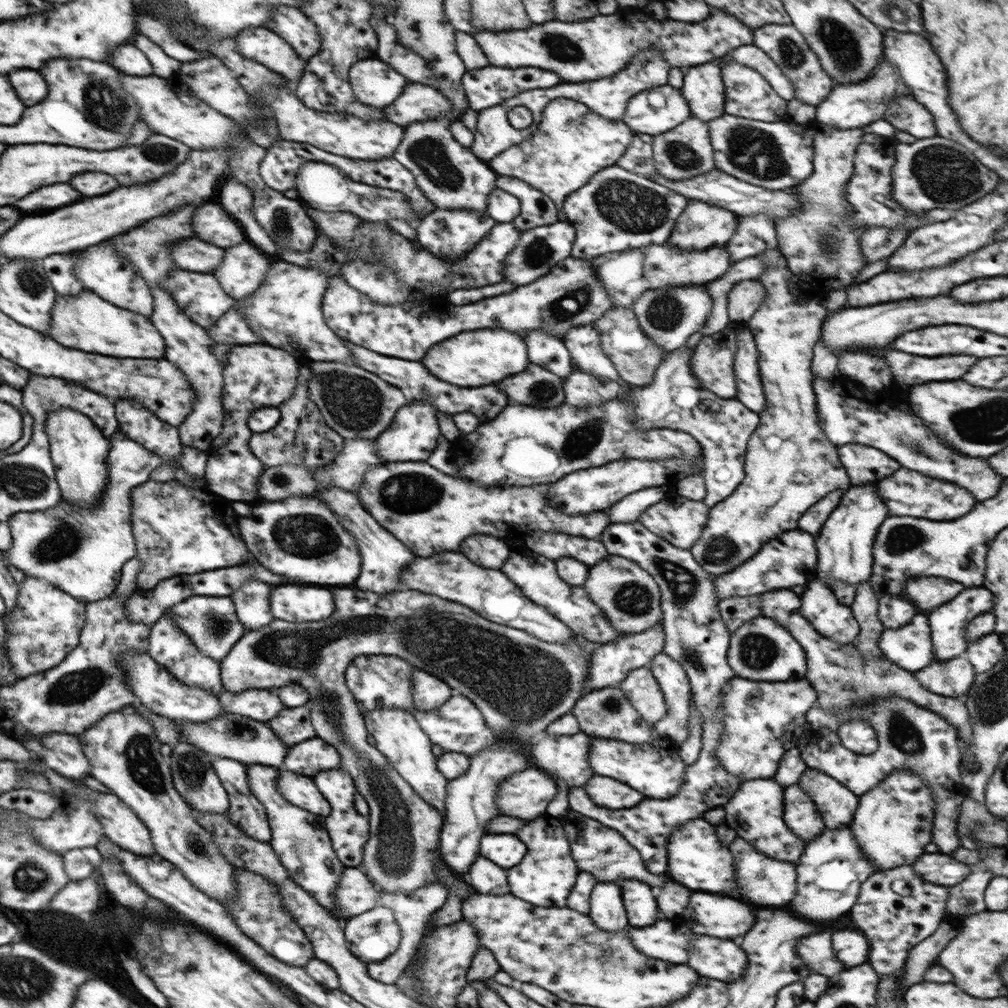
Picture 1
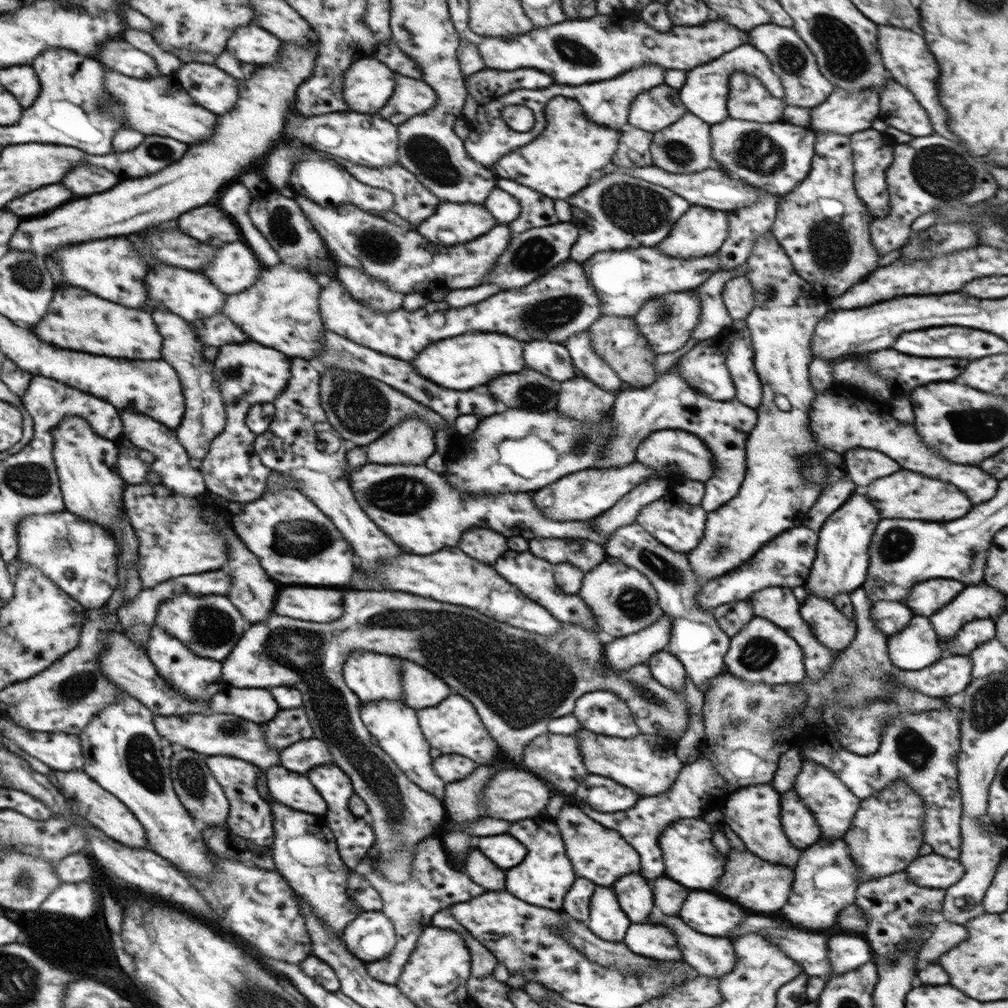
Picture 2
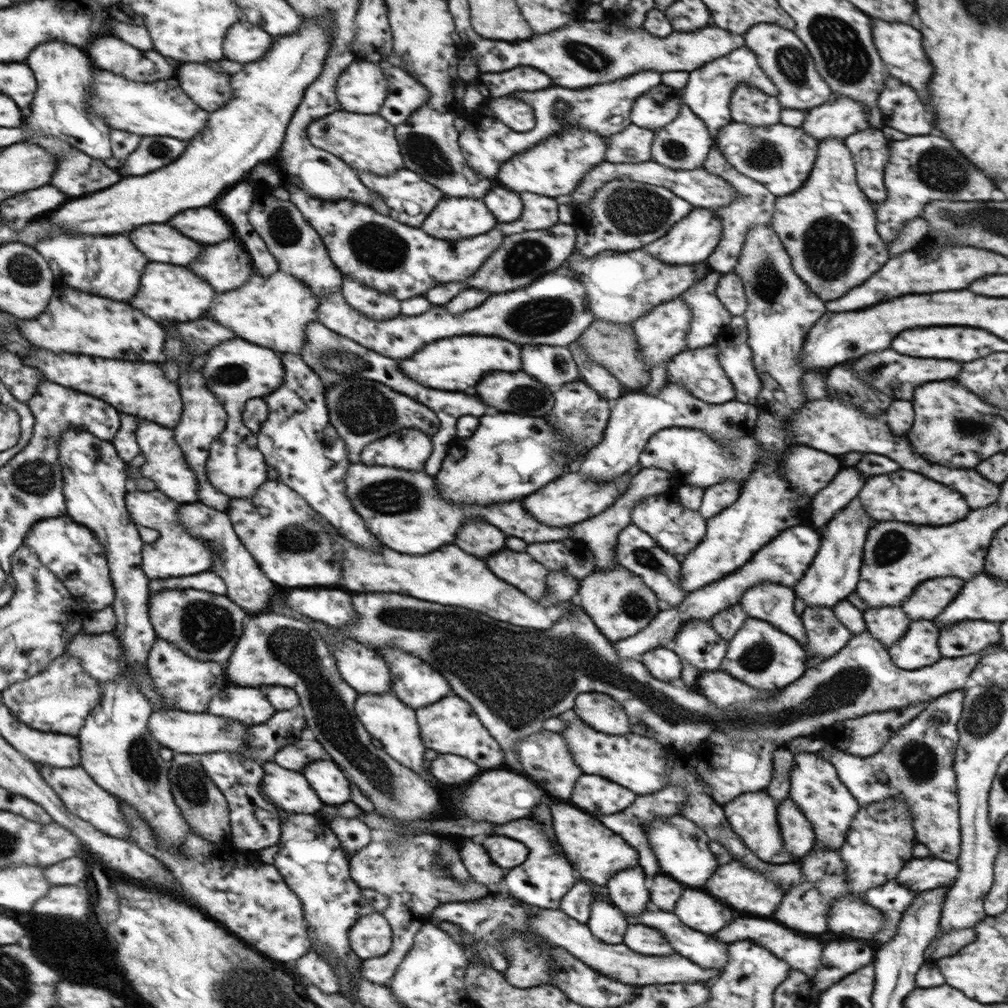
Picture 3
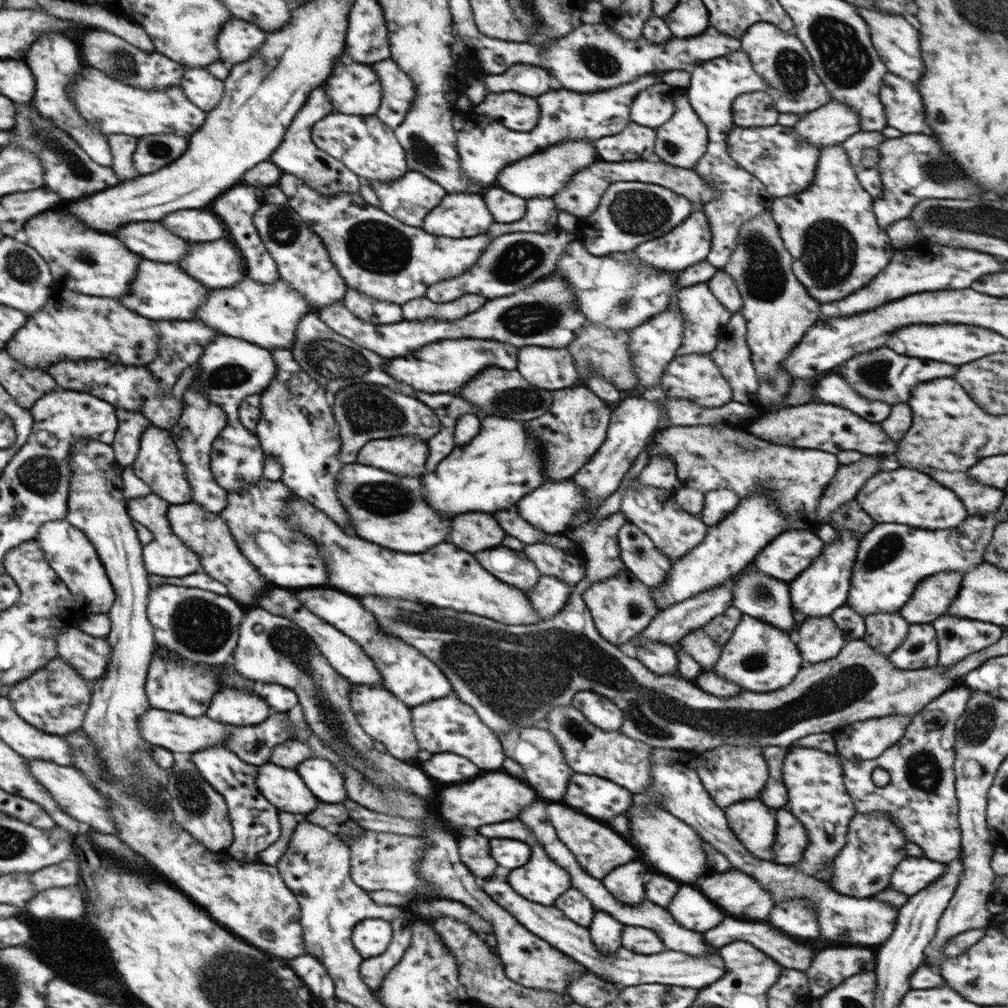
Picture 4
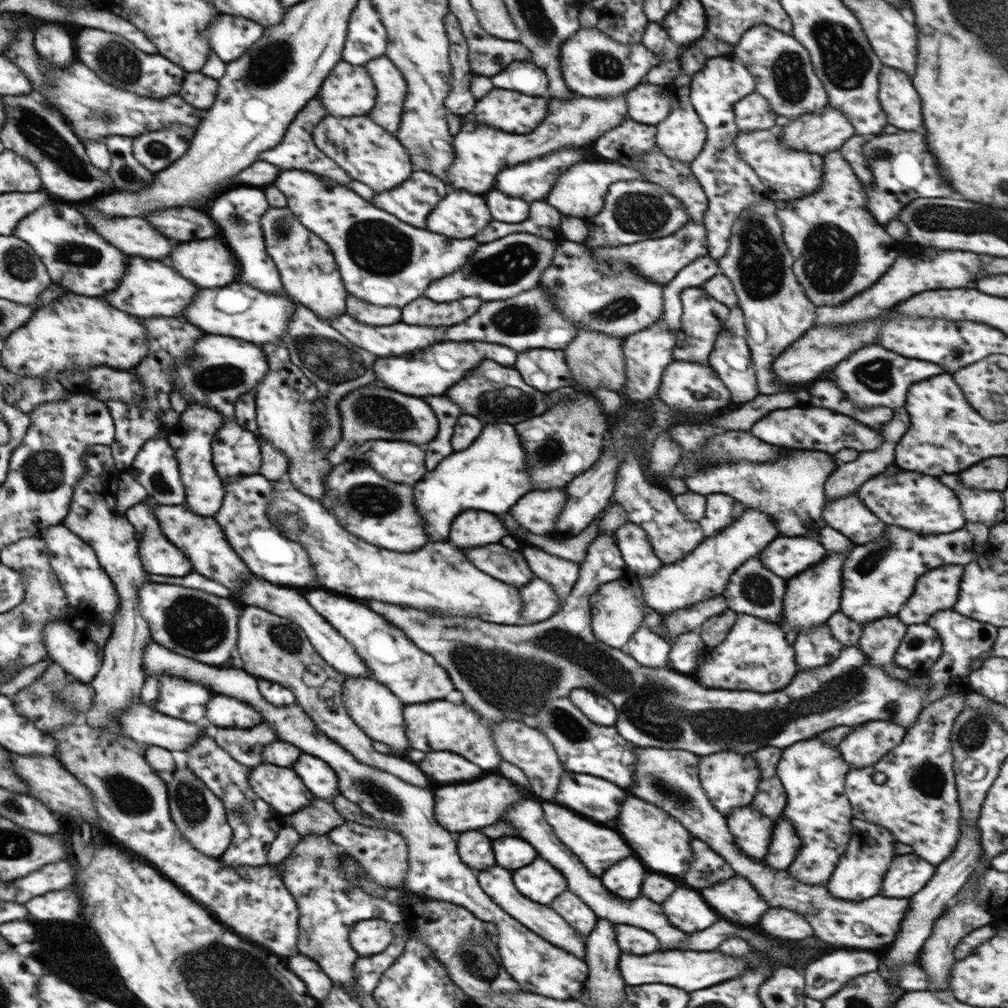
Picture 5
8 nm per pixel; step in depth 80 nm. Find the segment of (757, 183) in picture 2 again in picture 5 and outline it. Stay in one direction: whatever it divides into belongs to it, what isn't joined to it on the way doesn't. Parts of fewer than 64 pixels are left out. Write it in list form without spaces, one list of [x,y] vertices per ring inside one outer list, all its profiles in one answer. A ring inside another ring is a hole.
[[[774,125],[768,130],[742,132],[734,139],[739,157],[744,159],[760,177],[765,186],[765,196],[773,201],[796,200],[814,194],[823,185],[823,158],[807,150],[794,150],[779,142],[783,126]]]

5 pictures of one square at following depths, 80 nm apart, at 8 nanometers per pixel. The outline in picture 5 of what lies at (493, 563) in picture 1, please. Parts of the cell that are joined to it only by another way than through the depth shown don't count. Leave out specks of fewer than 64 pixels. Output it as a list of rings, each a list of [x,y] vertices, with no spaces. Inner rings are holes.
[[[468,510],[454,518],[452,530],[450,530],[450,540],[456,546],[470,548],[470,546],[496,544],[496,542],[500,542],[500,538],[509,534],[509,530],[506,530],[506,527],[494,514]]]

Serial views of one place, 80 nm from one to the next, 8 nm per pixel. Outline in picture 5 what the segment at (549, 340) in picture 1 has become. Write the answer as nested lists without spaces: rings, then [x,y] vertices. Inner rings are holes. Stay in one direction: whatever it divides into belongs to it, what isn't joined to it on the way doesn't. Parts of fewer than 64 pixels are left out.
[[[532,348],[522,354],[518,352],[517,356],[513,366],[528,386],[543,393],[563,386],[576,387],[563,350]]]

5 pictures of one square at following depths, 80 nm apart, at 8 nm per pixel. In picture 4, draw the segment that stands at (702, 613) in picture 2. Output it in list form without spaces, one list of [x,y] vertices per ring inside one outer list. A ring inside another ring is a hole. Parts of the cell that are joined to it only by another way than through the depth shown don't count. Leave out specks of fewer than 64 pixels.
[[[630,522],[619,528],[617,539],[624,568],[633,572],[648,588],[659,587],[674,560],[664,557],[650,537]],[[703,627],[691,630],[677,644],[699,662],[704,670],[712,668],[721,653],[721,646],[707,636]]]

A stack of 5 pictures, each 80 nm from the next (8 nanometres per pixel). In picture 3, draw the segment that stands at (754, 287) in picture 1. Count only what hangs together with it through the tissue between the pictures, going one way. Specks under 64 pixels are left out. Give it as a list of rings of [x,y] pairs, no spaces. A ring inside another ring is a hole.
[[[733,272],[721,273],[717,282],[717,297],[733,316],[743,316],[747,307],[747,296],[743,280]]]

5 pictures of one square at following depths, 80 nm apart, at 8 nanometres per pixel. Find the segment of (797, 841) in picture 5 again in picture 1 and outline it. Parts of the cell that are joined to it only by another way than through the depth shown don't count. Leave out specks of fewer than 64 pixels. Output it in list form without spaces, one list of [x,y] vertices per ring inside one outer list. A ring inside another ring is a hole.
[[[799,784],[787,786],[783,790],[783,819],[798,838],[806,841],[816,838],[825,829],[815,802]]]

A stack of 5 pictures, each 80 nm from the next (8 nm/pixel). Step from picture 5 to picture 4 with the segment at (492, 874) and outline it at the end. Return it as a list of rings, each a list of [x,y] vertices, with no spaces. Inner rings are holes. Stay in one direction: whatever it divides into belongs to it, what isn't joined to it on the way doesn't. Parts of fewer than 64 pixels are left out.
[[[493,874],[480,881],[483,892],[490,895],[501,908],[504,908],[511,916],[514,916],[519,923],[532,934],[539,936],[566,956],[576,960],[578,964],[584,966],[588,972],[610,980],[619,986],[636,986],[641,984],[664,984],[668,986],[681,986],[682,988],[703,989],[708,985],[720,980],[724,976],[724,966],[720,956],[706,956],[706,958],[694,958],[688,954],[680,954],[674,950],[666,950],[660,954],[636,954],[633,950],[620,947],[614,950],[612,955],[602,955],[598,953],[593,945],[590,930],[580,926],[564,916],[555,906],[542,906],[522,898],[512,890],[508,884],[506,876]]]

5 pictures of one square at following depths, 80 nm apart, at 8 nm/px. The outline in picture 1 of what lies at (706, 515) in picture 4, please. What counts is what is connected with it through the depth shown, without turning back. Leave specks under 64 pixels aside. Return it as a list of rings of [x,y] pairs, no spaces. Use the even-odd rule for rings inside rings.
[[[681,346],[672,352],[668,352],[668,357],[661,361],[658,365],[653,381],[646,386],[631,394],[629,400],[633,402],[634,423],[636,427],[650,431],[650,429],[671,428],[671,430],[680,430],[688,433],[692,438],[700,444],[703,456],[706,456],[704,462],[704,470],[702,476],[706,484],[706,496],[703,501],[708,508],[716,506],[722,502],[727,496],[740,487],[741,482],[745,478],[745,455],[748,450],[748,442],[750,436],[760,425],[759,414],[752,412],[740,402],[738,399],[726,399],[716,396],[712,391],[704,386],[699,386],[698,379],[691,371],[692,347]]]

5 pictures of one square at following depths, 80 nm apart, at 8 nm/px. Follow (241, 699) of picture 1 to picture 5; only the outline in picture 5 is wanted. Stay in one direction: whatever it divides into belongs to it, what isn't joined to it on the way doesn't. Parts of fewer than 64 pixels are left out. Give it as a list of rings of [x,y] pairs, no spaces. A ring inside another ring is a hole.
[[[214,695],[204,719],[211,726],[248,729],[261,723],[262,717],[247,702],[227,695]]]

